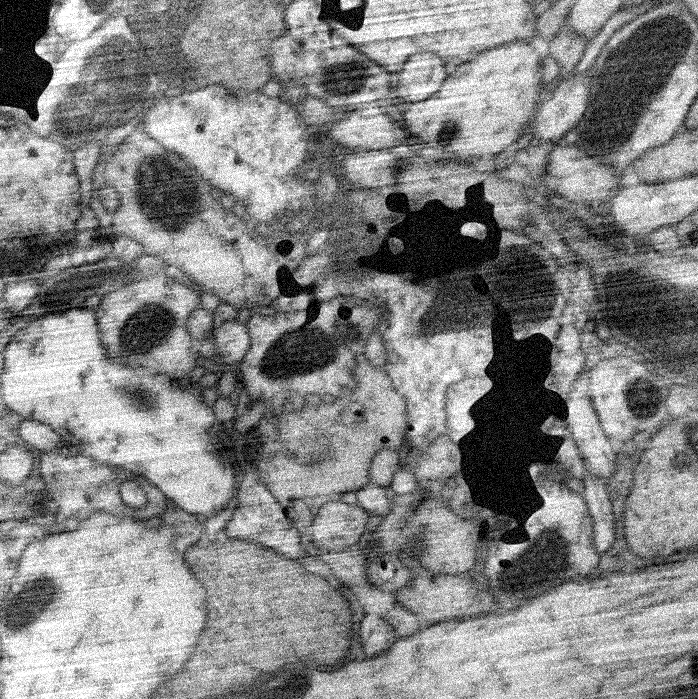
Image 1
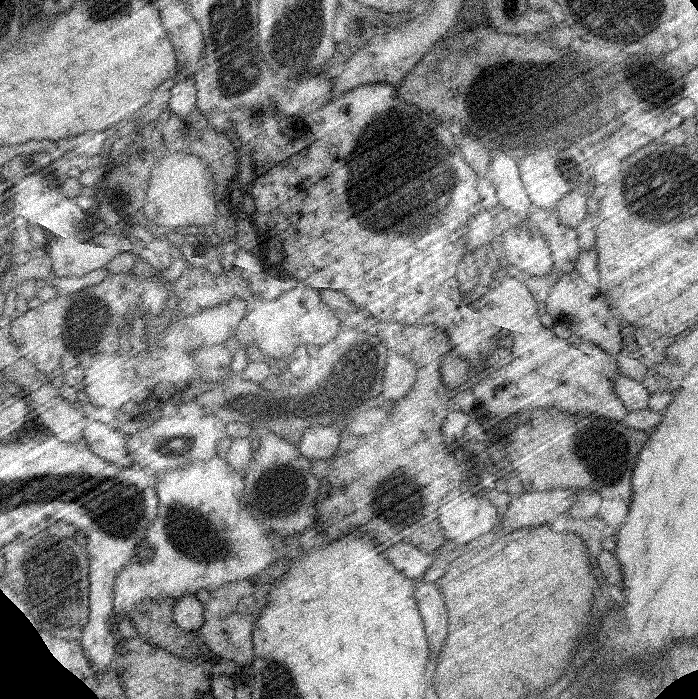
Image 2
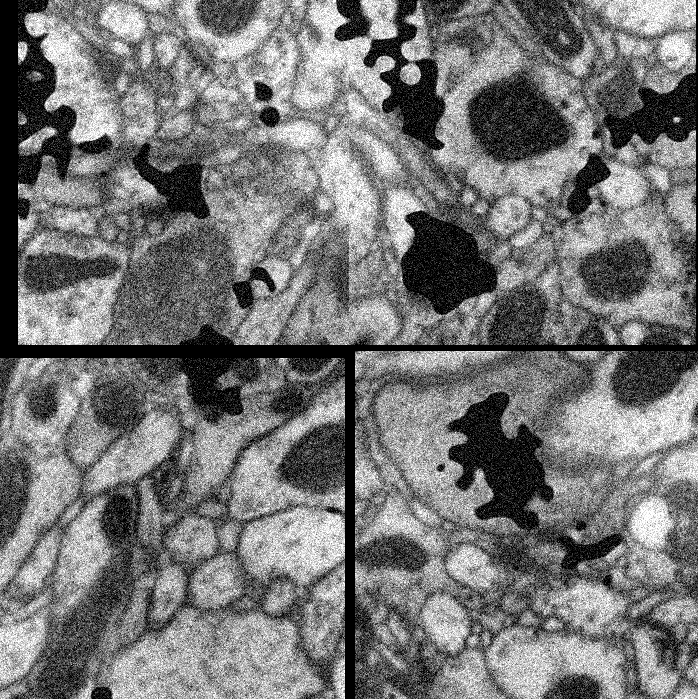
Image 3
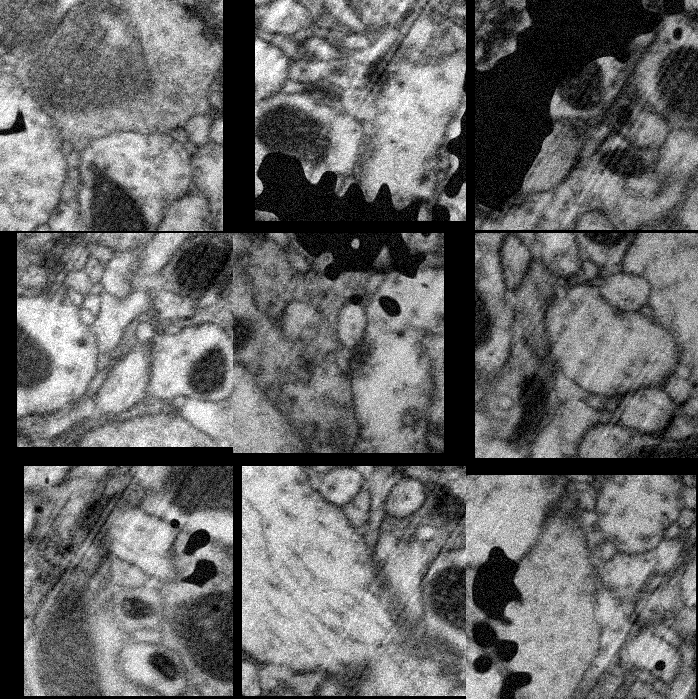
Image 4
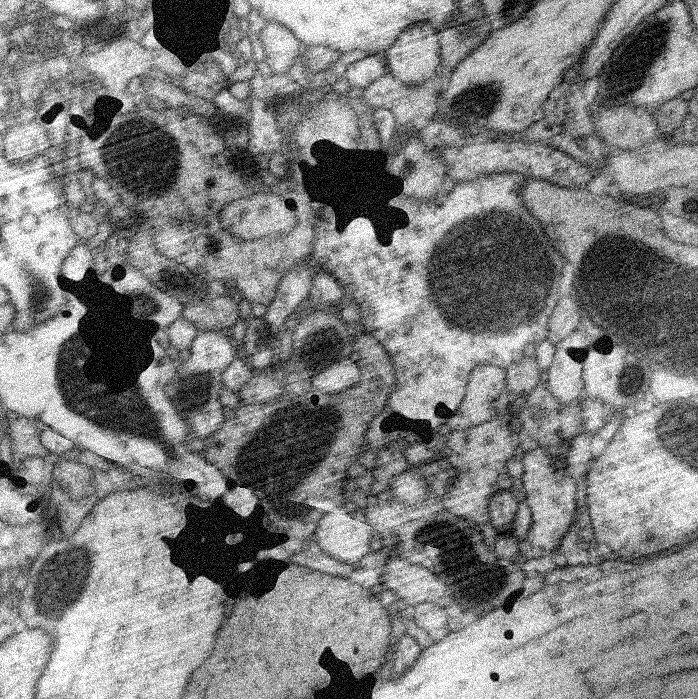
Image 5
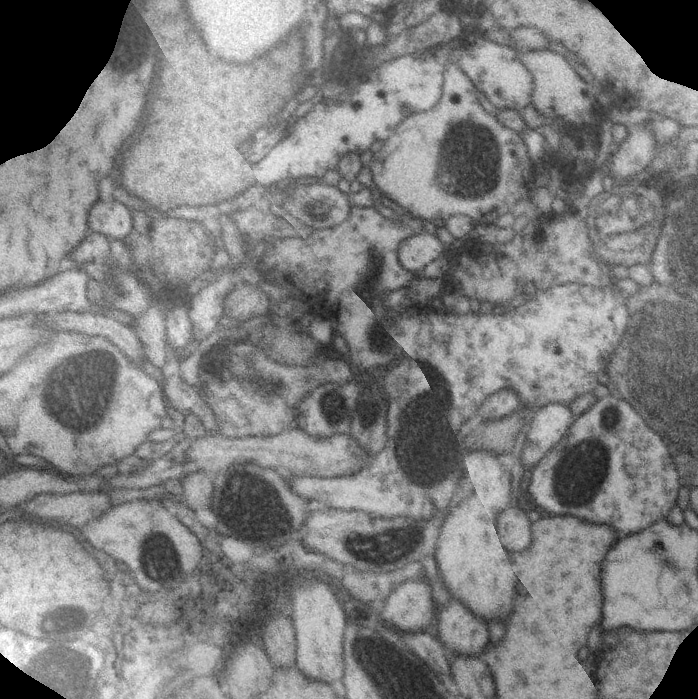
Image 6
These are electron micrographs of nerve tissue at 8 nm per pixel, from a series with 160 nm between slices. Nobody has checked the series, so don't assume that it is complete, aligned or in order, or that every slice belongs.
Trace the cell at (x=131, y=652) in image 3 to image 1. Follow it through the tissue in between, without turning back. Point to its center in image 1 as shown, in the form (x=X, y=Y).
(x=455, y=8)

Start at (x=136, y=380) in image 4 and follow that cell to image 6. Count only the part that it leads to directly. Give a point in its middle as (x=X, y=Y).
(x=76, y=508)

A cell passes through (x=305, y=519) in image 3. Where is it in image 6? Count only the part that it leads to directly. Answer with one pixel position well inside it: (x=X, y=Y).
(x=478, y=545)

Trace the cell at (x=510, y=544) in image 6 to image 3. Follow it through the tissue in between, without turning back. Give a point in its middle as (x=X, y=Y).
(x=280, y=596)

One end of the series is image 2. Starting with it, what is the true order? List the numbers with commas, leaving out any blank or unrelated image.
2, 5, 1, 4, 6, 3

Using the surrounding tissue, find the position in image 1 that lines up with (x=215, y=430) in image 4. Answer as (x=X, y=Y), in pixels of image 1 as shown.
(x=686, y=418)

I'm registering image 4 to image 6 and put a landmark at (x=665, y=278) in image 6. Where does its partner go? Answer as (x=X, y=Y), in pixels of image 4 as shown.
(x=0, y=40)

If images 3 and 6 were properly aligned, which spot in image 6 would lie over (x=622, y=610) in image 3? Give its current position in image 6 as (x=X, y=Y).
(x=419, y=64)

